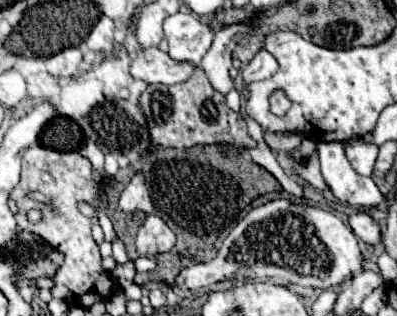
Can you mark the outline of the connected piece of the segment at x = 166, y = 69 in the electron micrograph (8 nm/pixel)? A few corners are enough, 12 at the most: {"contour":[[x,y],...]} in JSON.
{"contour":[[157,47],[141,49],[129,73],[145,83],[175,85],[195,67]]}

